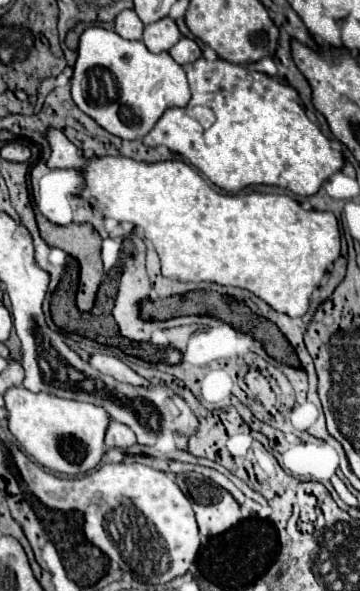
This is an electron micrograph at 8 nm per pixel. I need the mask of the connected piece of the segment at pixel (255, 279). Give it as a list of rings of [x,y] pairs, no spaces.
[[[50,129],[48,131],[48,141],[52,145],[52,155],[48,159],[48,167],[50,169],[78,169],[82,171],[84,169],[84,175],[86,175],[86,189],[96,197],[96,201],[100,201],[104,205],[104,215],[106,217],[112,217],[116,221],[130,221],[134,223],[136,227],[140,227],[146,235],[148,241],[152,241],[158,257],[160,257],[160,263],[162,263],[162,275],[164,277],[170,277],[170,279],[178,279],[178,281],[210,281],[210,283],[218,283],[218,285],[228,285],[228,287],[240,287],[240,289],[246,289],[250,293],[254,293],[256,297],[260,297],[262,301],[266,301],[274,311],[280,311],[280,313],[286,313],[290,317],[302,317],[306,311],[308,311],[308,305],[310,305],[310,295],[312,291],[318,287],[320,279],[324,277],[326,269],[330,263],[334,263],[340,255],[340,225],[338,225],[338,219],[328,213],[328,211],[306,211],[300,207],[300,203],[296,203],[292,197],[288,195],[270,195],[270,193],[248,193],[248,195],[228,195],[228,193],[220,193],[216,189],[212,189],[204,177],[194,169],[190,167],[188,163],[184,161],[160,161],[160,163],[138,163],[138,161],[132,161],[128,157],[94,157],[94,159],[84,159],[82,153],[64,137],[62,131],[58,129]]]

